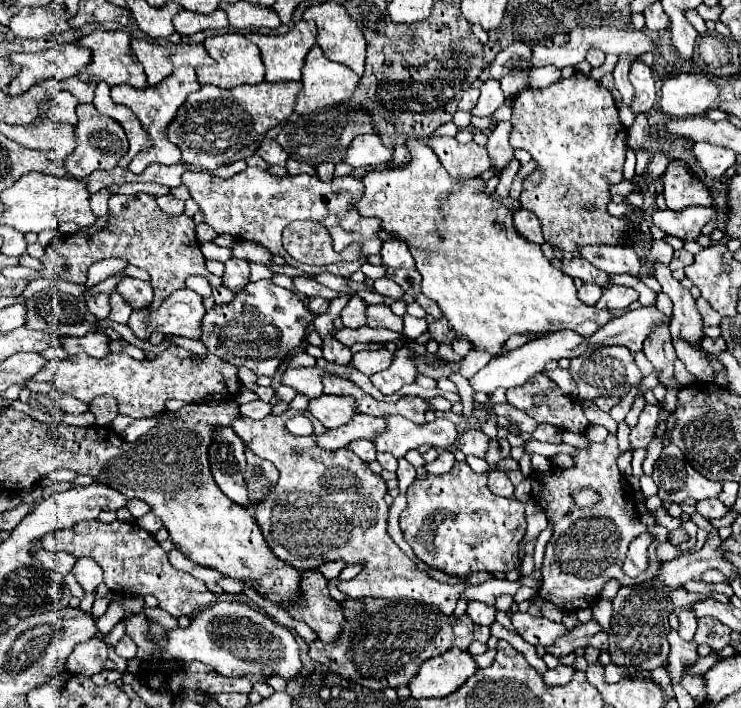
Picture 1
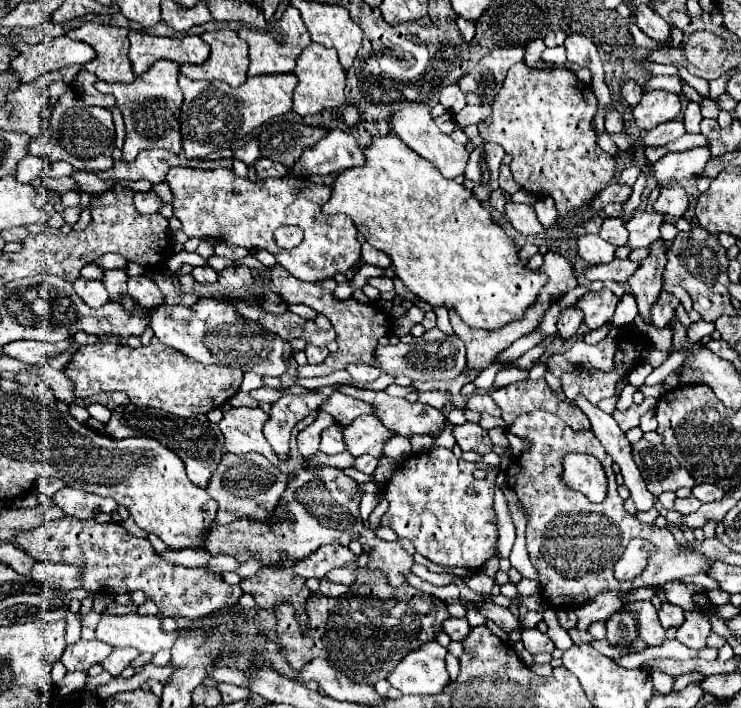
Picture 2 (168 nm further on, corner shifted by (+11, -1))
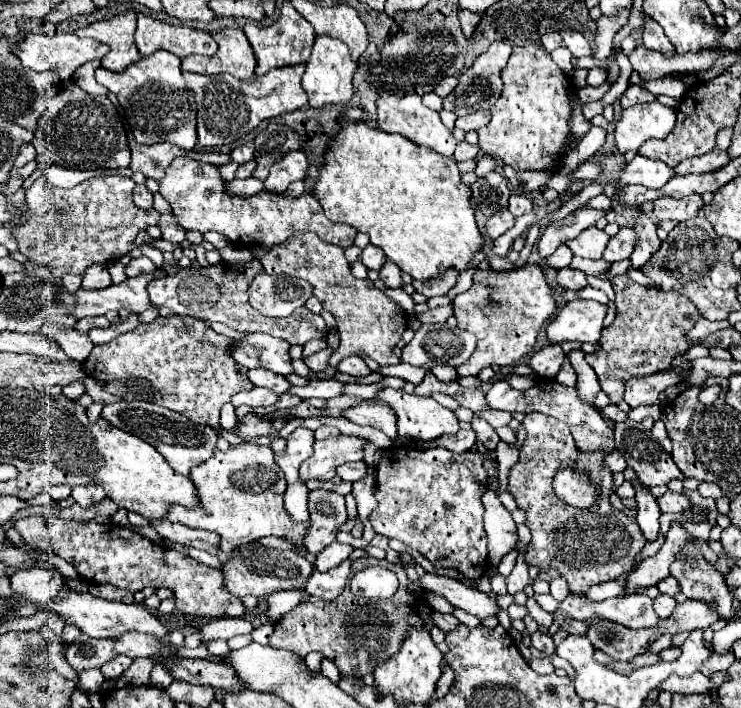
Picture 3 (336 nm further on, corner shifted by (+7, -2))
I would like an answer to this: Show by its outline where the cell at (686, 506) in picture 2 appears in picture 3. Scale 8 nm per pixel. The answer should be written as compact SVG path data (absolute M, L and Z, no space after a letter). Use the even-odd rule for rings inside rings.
M666 491L656 501L658 501L658 507L660 507L660 513L680 513L682 507L684 509L690 509L692 507L692 503L690 503L690 499L686 495L672 493L672 491Z

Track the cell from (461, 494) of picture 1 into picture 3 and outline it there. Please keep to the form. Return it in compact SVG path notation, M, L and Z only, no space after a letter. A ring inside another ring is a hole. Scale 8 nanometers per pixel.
M392 445L382 451L382 457L376 467L374 497L378 505L370 513L370 523L378 535L402 541L404 545L420 551L436 567L458 569L466 579L478 579L482 577L488 561L486 533L482 523L484 505L480 501L480 495L486 489L488 479L482 467L482 453L452 453L442 447L418 451L404 445Z

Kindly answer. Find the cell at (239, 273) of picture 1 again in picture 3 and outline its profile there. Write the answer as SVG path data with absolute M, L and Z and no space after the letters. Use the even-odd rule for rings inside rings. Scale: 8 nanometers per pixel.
M260 273L250 281L250 305L266 317L288 317L312 297L312 285L298 277Z

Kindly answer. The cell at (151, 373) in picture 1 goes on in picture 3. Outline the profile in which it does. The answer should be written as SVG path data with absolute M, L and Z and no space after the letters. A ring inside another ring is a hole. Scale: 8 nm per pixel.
M158 315L152 323L140 323L134 331L128 331L124 335L118 335L116 339L96 345L90 353L90 357L84 361L84 371L102 383L108 383L112 379L122 379L128 375L146 377L152 383L152 401L158 405L164 405L172 411L178 411L180 415L192 419L200 425L220 427L220 409L224 403L230 401L234 393L248 391L254 385L250 385L250 379L246 377L248 369L244 365L236 363L232 357L232 341L226 335L218 335L212 327L208 327L202 319L188 317L188 315Z

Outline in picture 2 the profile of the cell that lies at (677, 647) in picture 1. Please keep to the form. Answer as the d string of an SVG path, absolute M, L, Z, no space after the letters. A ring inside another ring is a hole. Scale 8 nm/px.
M650 600L646 602L632 602L628 604L628 610L638 612L638 628L640 628L640 638L648 646L662 646L666 642L666 630L660 626L658 612L652 606Z

